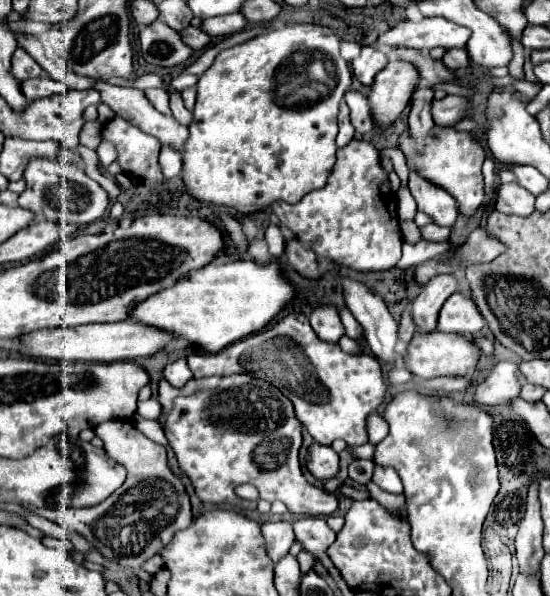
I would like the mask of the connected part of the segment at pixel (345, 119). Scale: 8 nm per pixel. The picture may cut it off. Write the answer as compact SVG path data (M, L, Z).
M345 103L339 105L339 133L337 133L337 147L345 147L355 137L355 127L349 121L349 109Z

